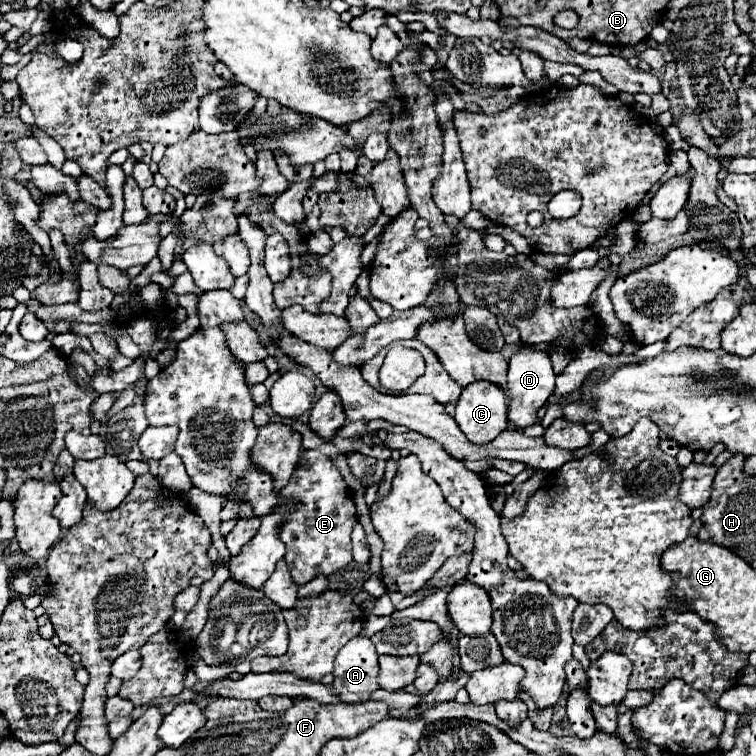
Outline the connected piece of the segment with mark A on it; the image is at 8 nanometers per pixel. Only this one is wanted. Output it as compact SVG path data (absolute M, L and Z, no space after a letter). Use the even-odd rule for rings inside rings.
M353 637L335 659L335 693L341 695L345 703L363 703L369 699L369 693L379 689L377 685L377 651L369 637Z

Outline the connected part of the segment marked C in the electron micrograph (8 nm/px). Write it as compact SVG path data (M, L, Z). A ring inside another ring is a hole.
M473 381L471 385L463 387L461 397L457 401L455 421L471 443L489 443L489 441L493 441L501 431L505 431L509 427L505 389L501 385L493 385L491 381Z

